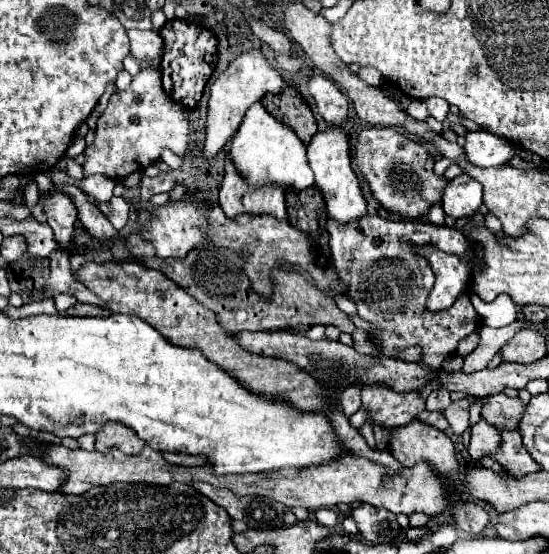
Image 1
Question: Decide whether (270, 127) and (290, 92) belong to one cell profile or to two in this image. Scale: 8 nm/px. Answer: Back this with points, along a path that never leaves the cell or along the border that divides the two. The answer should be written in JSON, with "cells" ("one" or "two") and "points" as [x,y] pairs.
{"cells":"two","points":[[262,100],[262,104],[267,108],[267,111],[269,111],[269,113],[273,115],[273,117],[276,117],[281,123],[288,125],[307,144]]}

